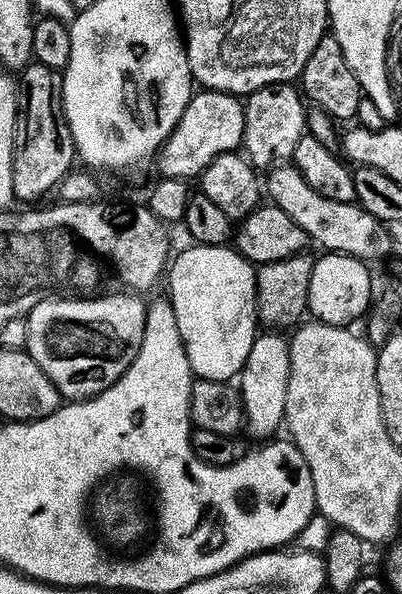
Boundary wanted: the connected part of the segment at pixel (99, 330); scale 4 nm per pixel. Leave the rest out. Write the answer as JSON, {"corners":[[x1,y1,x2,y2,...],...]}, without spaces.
{"corners":[[116,290,113,296,97,294,91,298,49,298,35,304,28,318,28,347,26,351,42,366,46,378,68,402,79,402,97,396,117,380,136,357,136,348,144,333,145,301,127,290]]}

